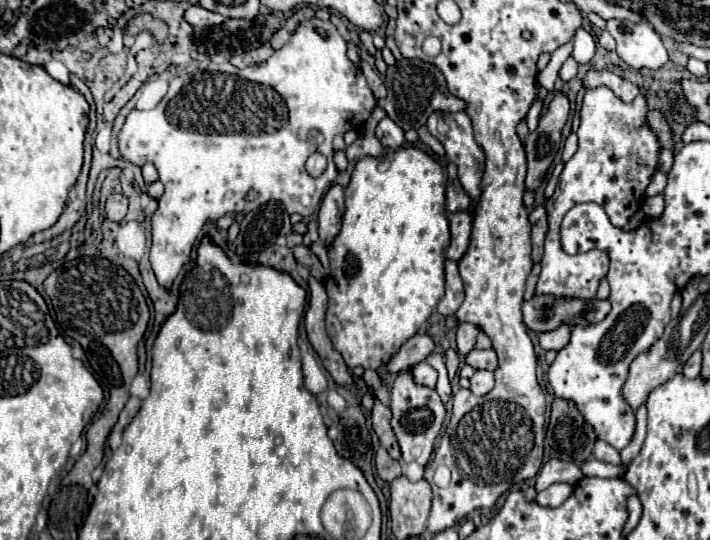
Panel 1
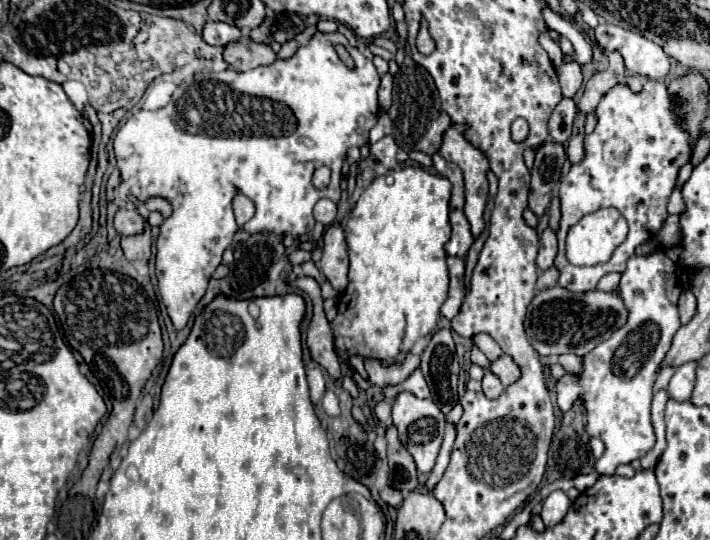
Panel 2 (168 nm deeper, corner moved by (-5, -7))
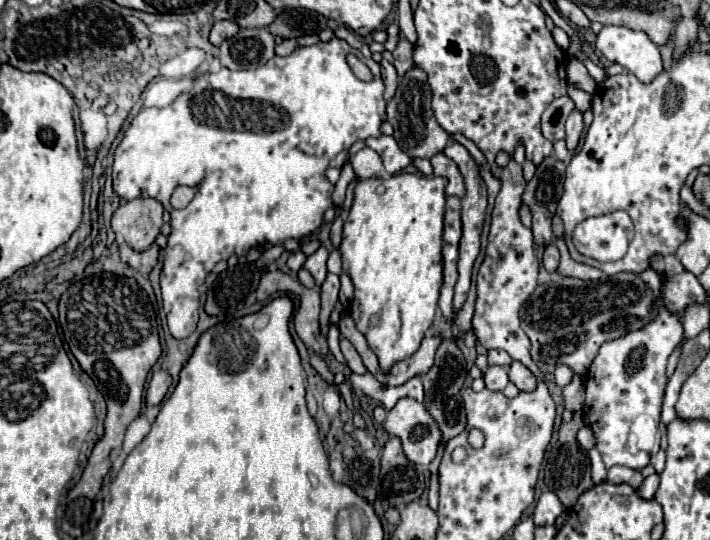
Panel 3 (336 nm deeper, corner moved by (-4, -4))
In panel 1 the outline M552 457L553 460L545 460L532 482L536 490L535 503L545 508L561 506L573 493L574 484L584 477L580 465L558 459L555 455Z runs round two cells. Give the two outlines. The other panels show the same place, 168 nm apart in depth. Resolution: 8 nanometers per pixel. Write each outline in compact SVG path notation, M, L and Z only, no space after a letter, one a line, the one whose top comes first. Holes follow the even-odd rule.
M553 455L553 460L545 460L540 472L533 480L536 493L546 490L550 484L566 483L577 484L584 474L581 472L580 465L575 465L573 461L564 461Z
M566 483L550 484L546 490L536 493L535 503L545 508L558 508L571 496L574 485Z

